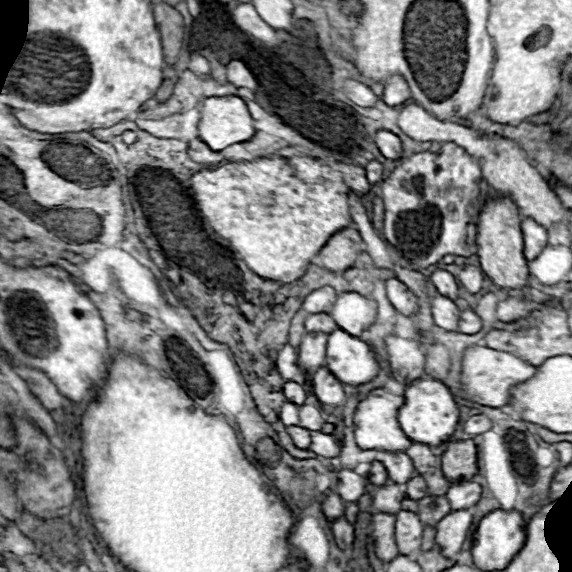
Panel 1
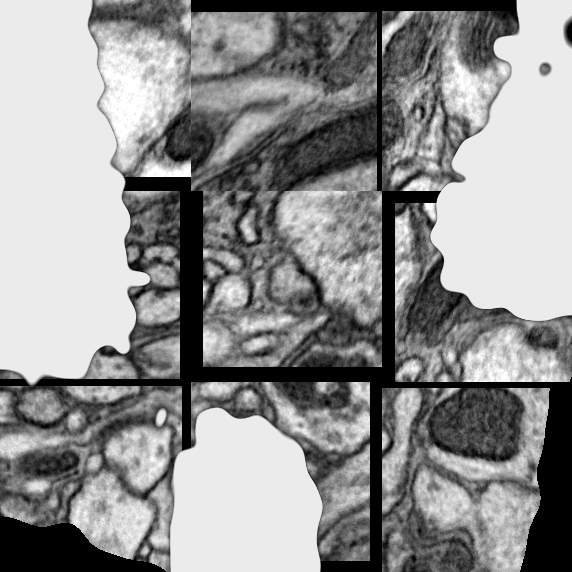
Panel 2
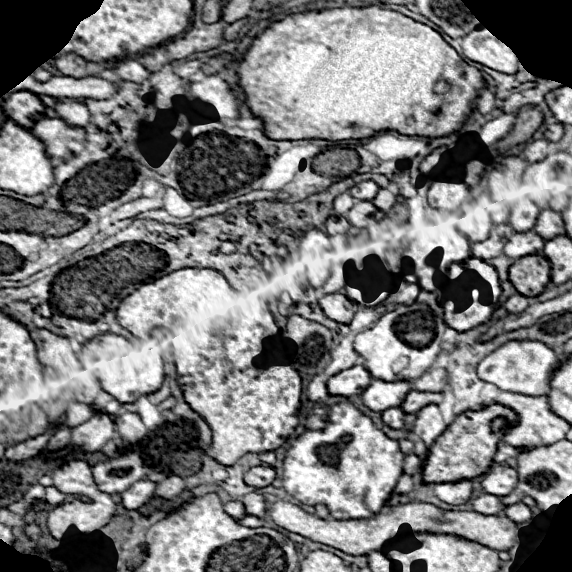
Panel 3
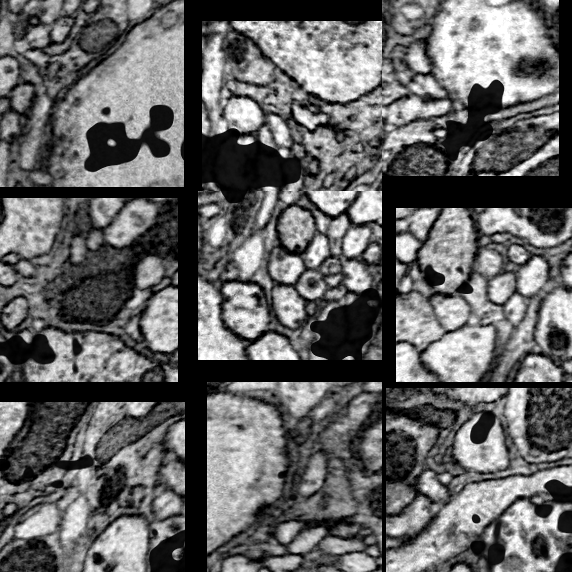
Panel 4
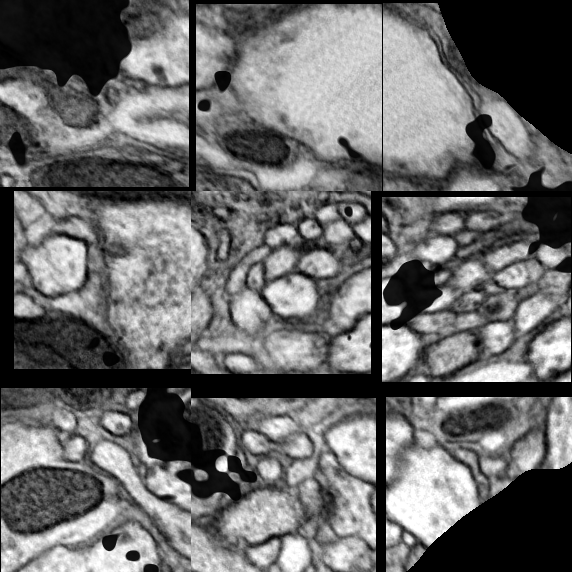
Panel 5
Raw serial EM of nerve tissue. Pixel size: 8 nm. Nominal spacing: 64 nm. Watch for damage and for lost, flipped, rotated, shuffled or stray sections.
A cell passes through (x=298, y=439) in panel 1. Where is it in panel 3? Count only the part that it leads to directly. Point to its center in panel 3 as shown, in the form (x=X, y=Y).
(x=365, y=190)

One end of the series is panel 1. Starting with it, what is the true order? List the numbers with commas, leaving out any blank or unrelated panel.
1, 5, 2, 4, 3

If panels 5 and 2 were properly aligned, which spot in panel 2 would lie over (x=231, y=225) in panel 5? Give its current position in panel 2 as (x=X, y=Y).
(x=233, y=215)

